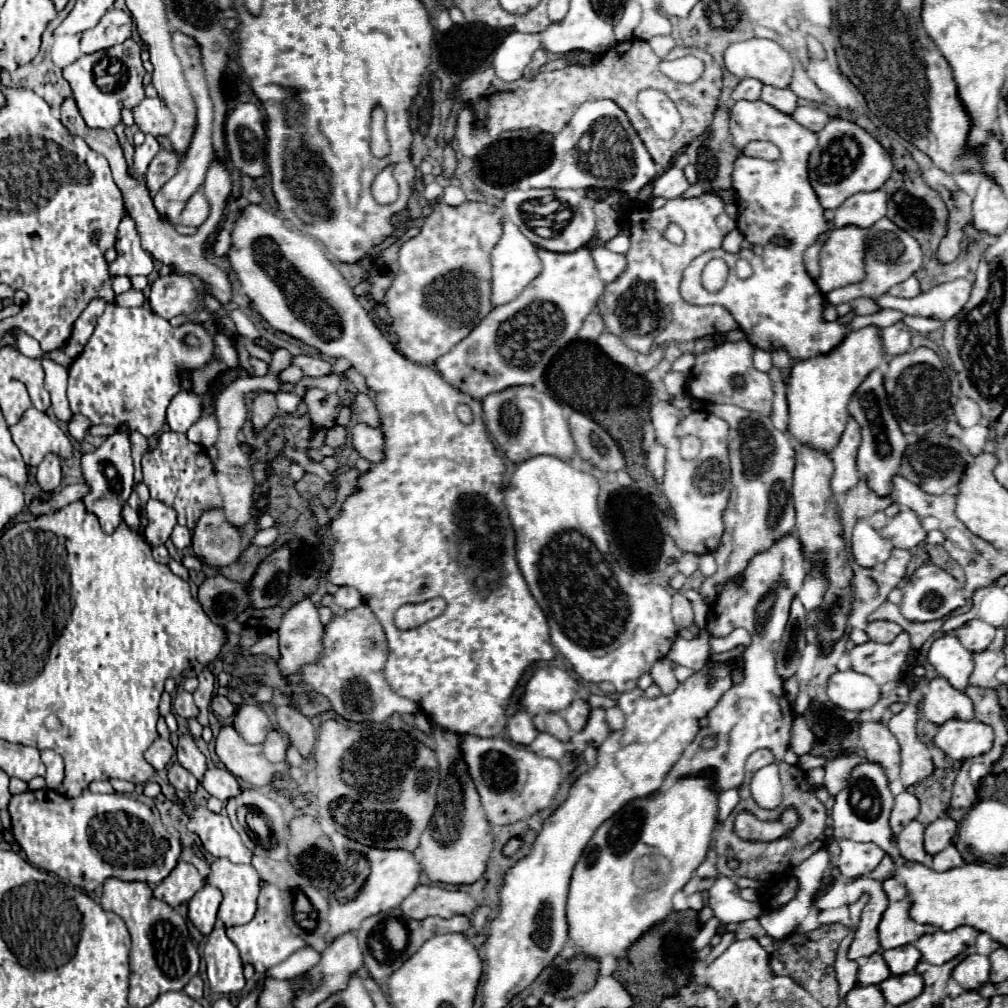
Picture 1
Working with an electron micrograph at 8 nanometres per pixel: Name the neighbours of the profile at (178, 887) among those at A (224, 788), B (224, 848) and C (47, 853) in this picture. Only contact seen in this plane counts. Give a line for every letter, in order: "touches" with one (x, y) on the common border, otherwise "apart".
A: apart
B: apart
C: touches (170, 874)

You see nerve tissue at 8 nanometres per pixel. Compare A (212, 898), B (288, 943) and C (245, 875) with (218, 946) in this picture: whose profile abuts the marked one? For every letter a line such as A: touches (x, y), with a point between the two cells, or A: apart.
A: touches (213, 928)
B: touches (235, 945)
C: touches (221, 922)

